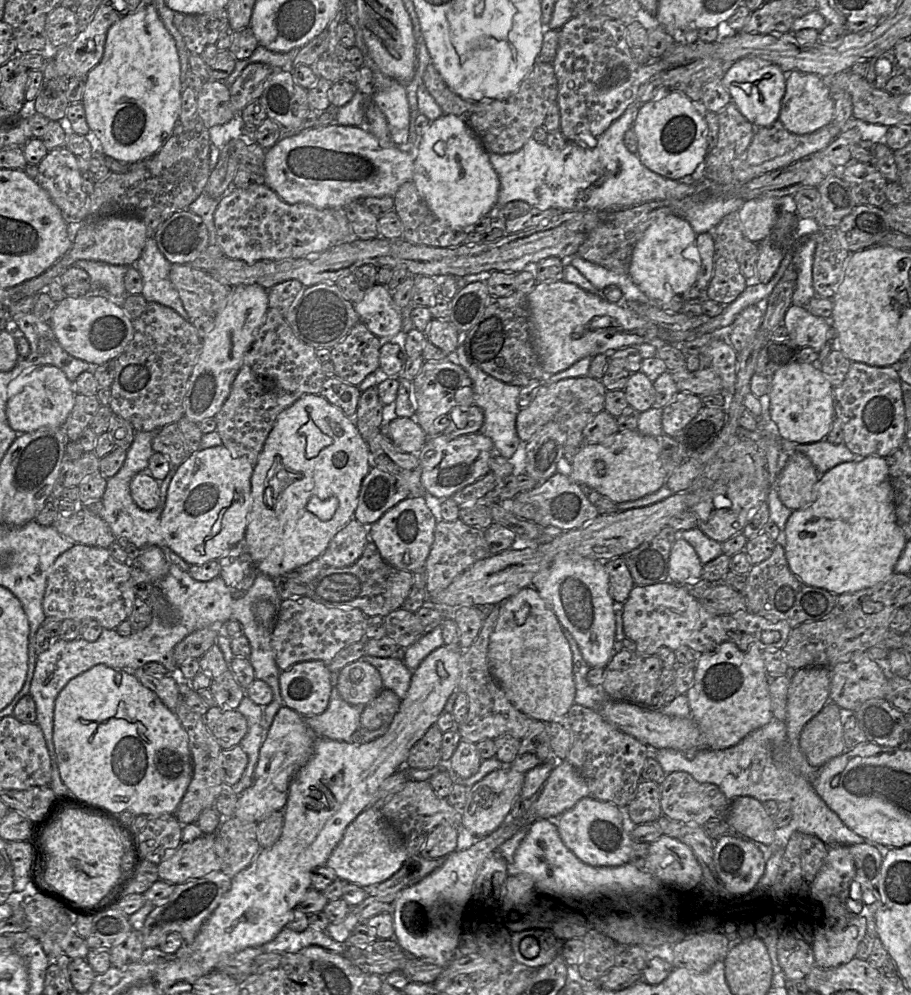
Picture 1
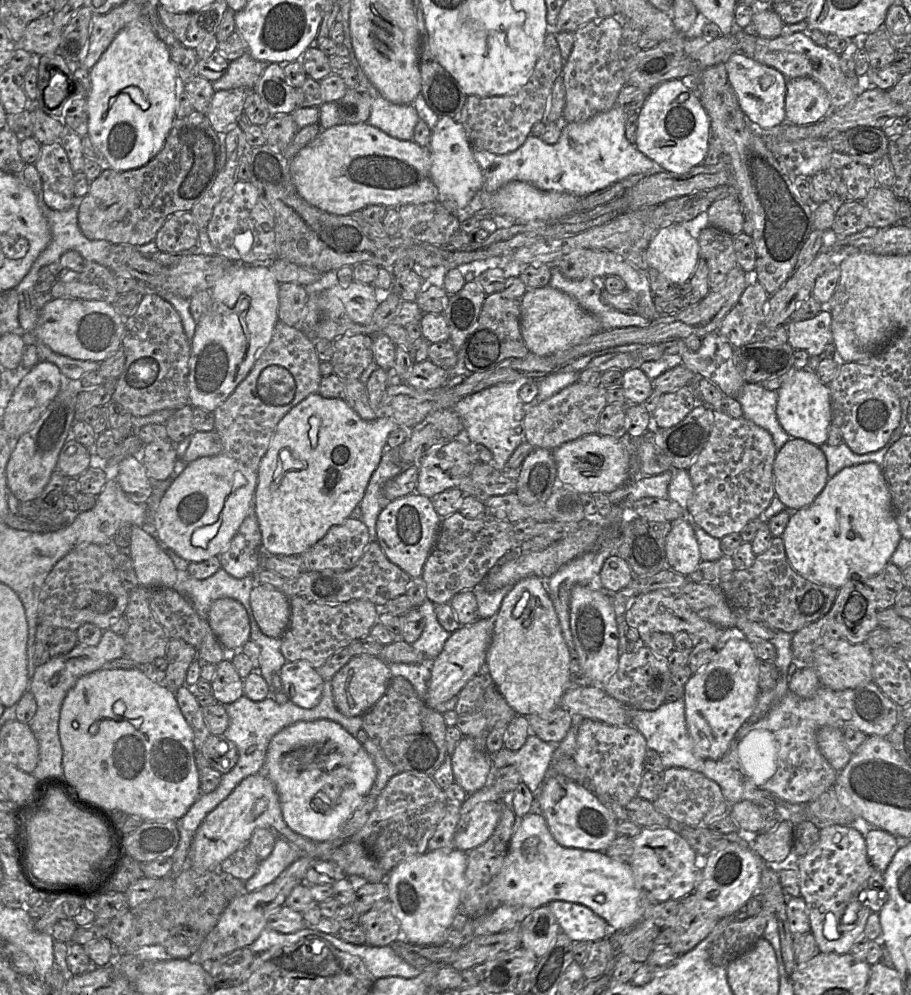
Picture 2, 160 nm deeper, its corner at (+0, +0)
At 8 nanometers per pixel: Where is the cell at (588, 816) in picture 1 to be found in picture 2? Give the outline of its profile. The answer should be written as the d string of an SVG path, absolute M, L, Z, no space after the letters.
M564 776L549 778L537 790L535 799L538 799L539 811L546 819L550 833L563 847L602 852L618 836L619 821L612 811L591 791Z

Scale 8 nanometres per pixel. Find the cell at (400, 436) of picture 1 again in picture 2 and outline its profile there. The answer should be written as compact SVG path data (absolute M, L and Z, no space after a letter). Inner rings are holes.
M313 393L306 397L304 400L294 406L277 424L273 435L271 437L268 449L262 457L259 468L257 470L257 486L255 490L253 505L256 512L257 521L261 531L262 545L266 554L272 555L302 555L316 542L318 542L327 531L334 525L343 523L347 518L350 518L350 514L354 508L358 505L364 496L368 482L371 475L377 468L382 455L387 447L387 438L389 434L398 429L399 425L389 417L376 417L373 420L362 419L344 399L325 398L320 394ZM281 449L287 449L293 455L294 458L305 461L306 467L302 470L290 470L284 473L283 462L280 458Z

